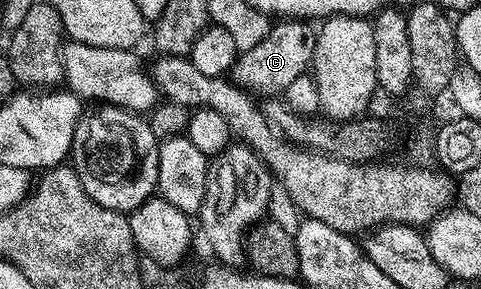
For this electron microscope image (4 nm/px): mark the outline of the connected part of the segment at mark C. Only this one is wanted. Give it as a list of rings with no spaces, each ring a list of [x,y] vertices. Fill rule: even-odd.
[[[301,18],[275,21],[270,27],[268,36],[264,36],[264,40],[256,44],[256,48],[239,53],[238,59],[234,61],[234,67],[229,72],[229,77],[251,95],[281,95],[288,88],[288,84],[296,80],[296,76],[307,73],[311,69],[317,39],[315,27],[309,21]]]

